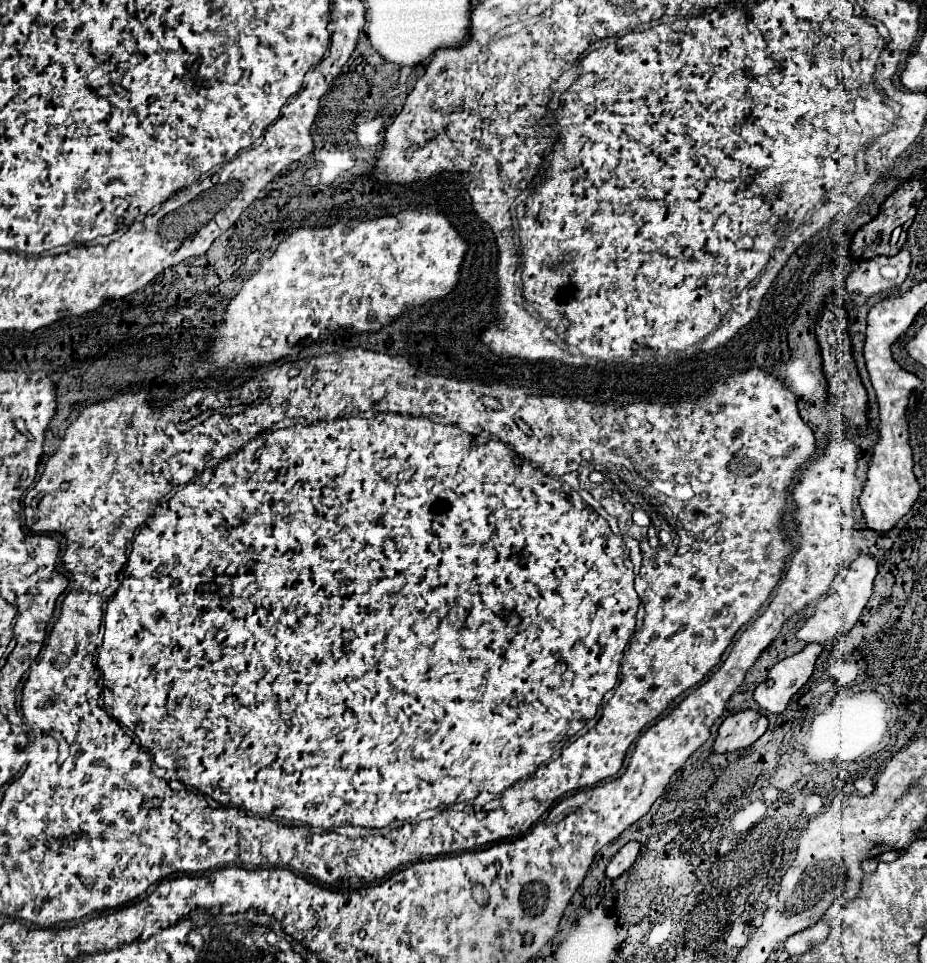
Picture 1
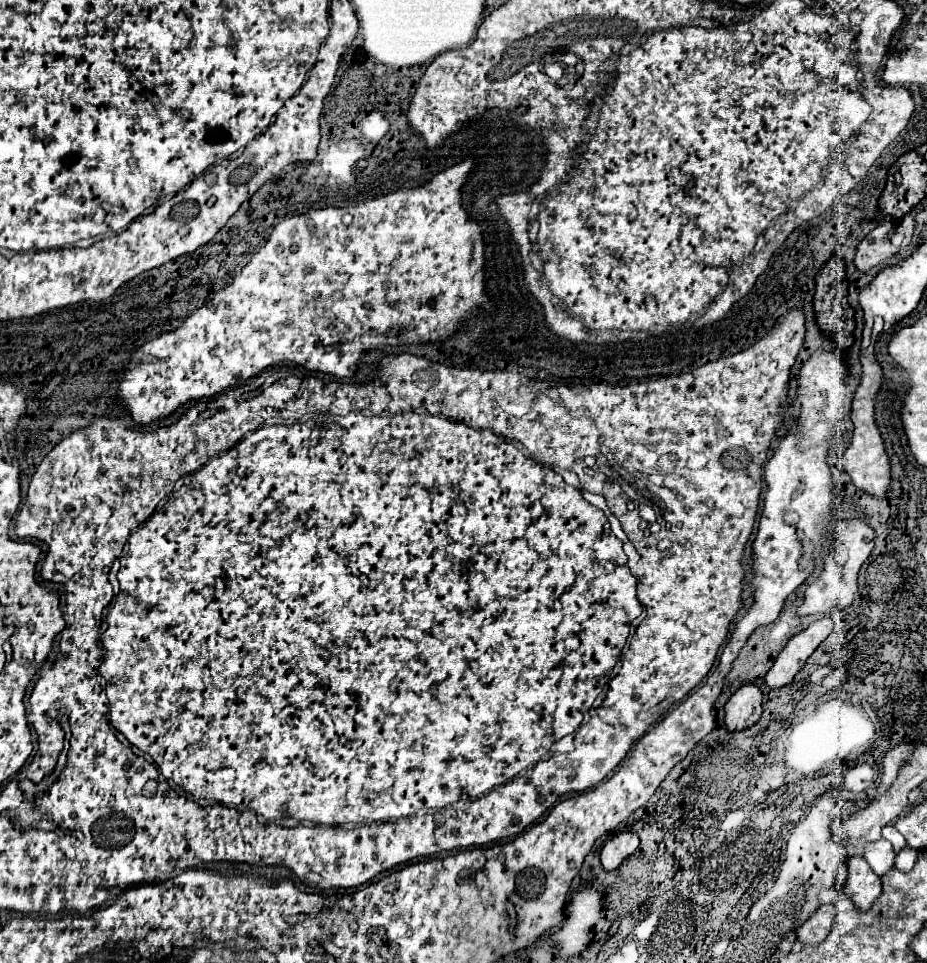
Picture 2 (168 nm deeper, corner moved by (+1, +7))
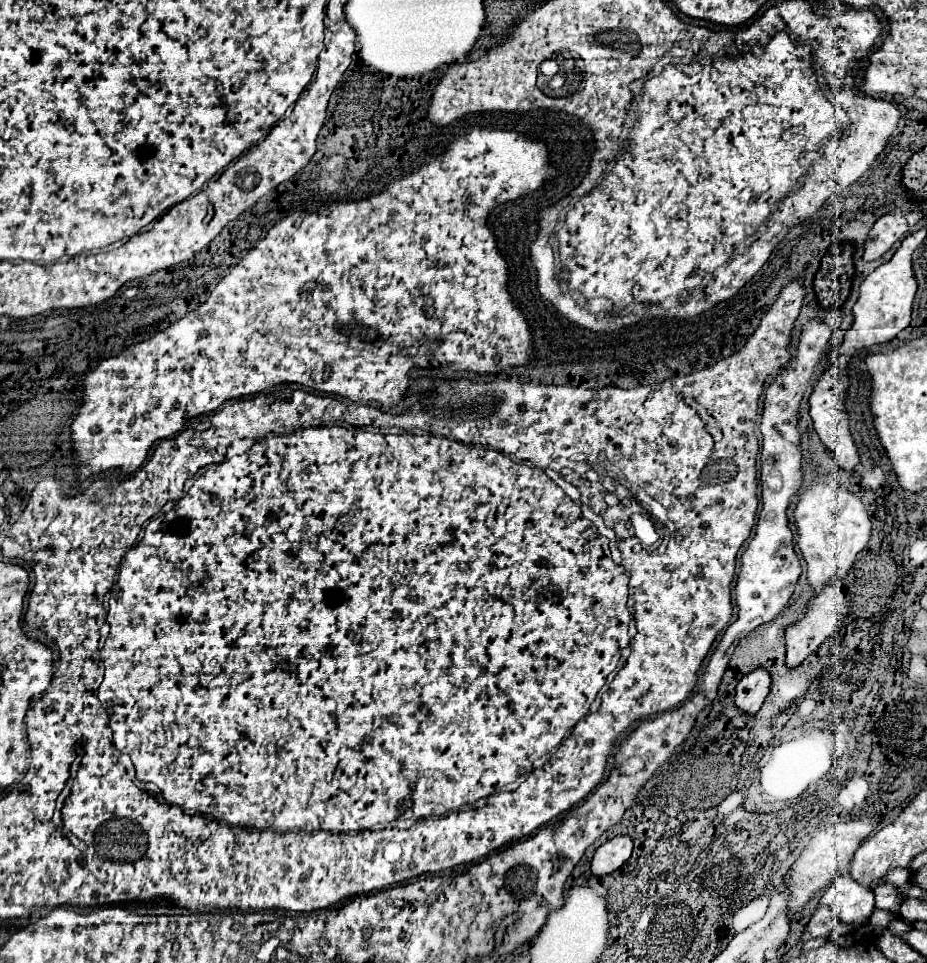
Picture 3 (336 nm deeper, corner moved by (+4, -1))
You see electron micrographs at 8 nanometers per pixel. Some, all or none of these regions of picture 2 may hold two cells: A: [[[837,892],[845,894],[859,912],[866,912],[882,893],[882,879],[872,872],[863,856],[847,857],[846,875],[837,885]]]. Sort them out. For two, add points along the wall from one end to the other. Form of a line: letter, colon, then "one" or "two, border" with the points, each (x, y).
A: one

